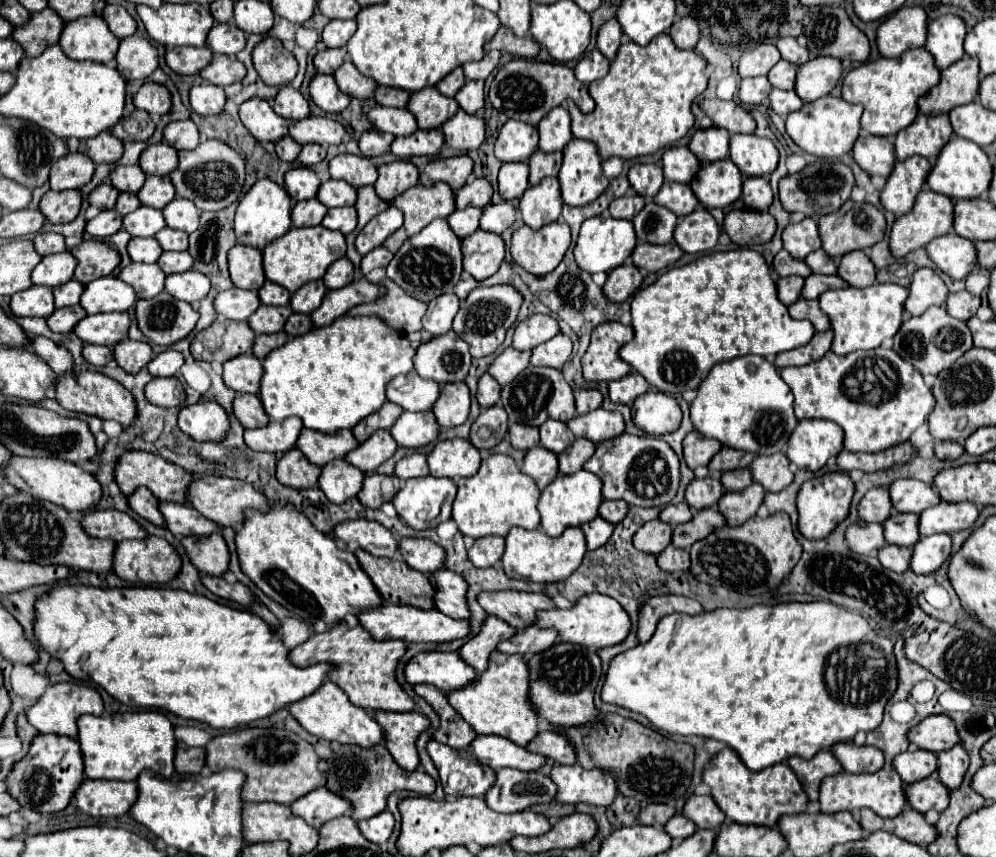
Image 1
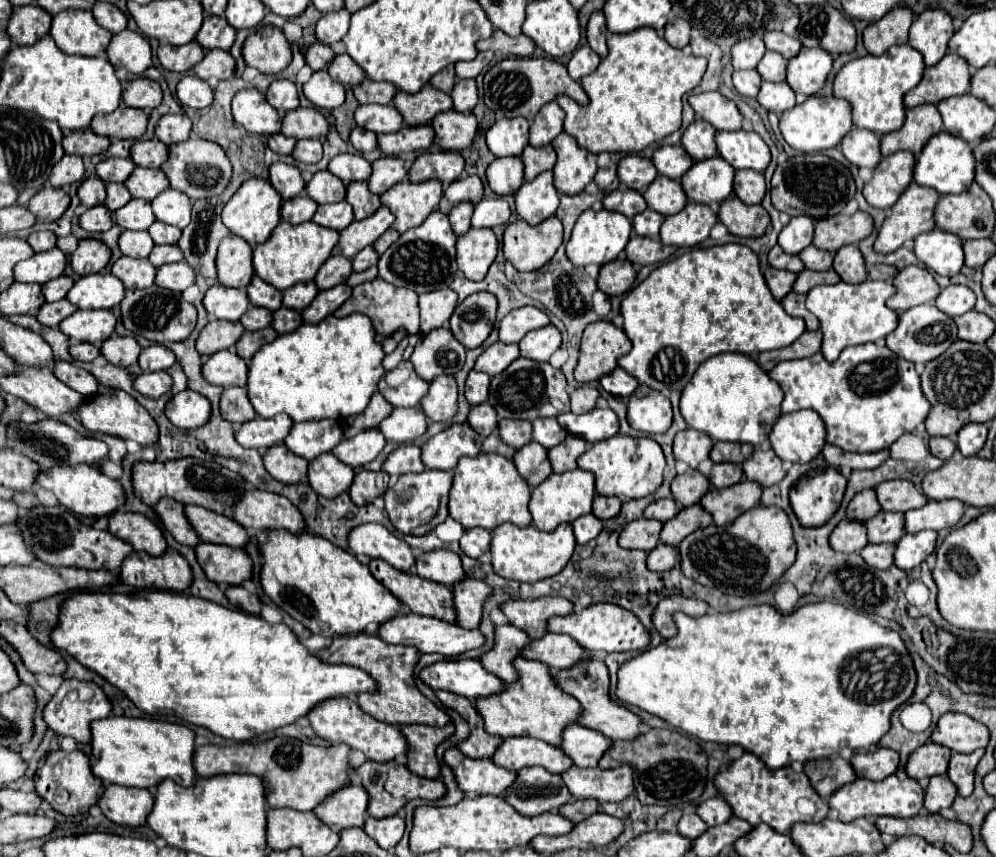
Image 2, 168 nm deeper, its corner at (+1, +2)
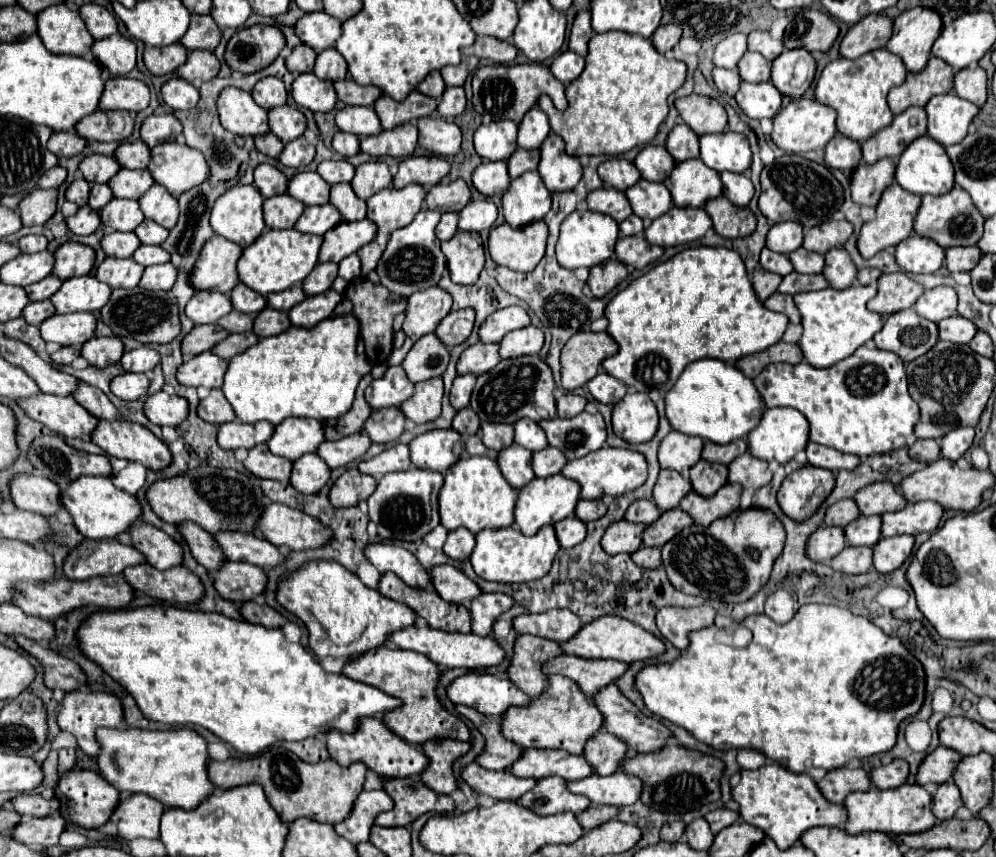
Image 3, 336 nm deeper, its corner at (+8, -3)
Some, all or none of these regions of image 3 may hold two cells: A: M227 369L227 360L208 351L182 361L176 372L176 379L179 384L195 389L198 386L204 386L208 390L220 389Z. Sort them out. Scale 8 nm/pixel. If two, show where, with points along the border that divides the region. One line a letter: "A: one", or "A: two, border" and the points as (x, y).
A: one

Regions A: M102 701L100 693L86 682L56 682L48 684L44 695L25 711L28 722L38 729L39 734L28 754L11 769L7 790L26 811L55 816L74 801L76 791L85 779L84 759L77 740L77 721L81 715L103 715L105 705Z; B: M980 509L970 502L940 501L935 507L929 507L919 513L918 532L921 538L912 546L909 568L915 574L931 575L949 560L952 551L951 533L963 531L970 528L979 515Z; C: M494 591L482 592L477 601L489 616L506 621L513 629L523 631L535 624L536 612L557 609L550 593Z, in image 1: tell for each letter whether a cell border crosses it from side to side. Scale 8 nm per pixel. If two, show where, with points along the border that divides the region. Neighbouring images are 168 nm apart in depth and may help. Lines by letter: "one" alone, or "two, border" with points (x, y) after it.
A: two, border (39, 734), (52, 733), (76, 739)
B: two, border (949, 534), (939, 532), (921, 537)
C: one

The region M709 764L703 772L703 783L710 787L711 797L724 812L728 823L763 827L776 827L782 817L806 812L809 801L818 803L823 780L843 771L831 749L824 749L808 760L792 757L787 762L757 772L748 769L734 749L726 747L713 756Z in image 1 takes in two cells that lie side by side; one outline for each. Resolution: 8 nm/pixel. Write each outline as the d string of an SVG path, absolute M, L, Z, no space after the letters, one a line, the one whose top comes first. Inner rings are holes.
M726 747L709 761L710 767L703 772L703 783L710 787L711 797L718 805L719 810L724 812L728 823L734 822L739 825L759 825L763 827L776 827L782 817L787 815L799 815L799 813L806 812L809 798L808 794L804 792L802 784L798 780L796 773L792 771L787 762L772 765L771 768L762 769L762 771L752 771L746 767L745 763L740 760L738 753Z
M824 749L808 760L792 757L788 759L787 764L798 776L810 803L818 803L821 783L826 777L832 777L843 771L841 763L832 754L831 749Z

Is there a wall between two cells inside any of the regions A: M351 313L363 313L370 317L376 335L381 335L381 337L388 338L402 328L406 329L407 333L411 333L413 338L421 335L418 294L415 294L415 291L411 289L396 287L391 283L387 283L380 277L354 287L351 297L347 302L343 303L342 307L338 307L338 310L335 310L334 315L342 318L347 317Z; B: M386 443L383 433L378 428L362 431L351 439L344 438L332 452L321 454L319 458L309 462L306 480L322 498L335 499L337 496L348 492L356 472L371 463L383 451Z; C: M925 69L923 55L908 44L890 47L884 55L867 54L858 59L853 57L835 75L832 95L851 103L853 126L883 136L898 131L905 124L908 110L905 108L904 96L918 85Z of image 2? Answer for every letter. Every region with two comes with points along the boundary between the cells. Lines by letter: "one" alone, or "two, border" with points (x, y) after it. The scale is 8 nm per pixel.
A: one
B: two, border (331, 452), (344, 462), (356, 471)
C: one

